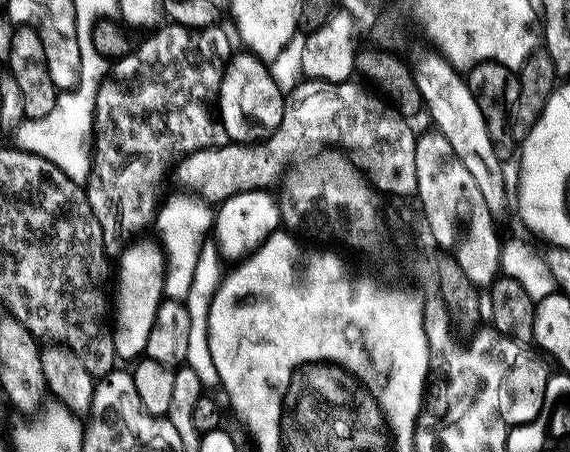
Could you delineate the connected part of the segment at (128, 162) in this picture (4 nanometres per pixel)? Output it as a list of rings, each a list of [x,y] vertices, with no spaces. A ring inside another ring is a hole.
[[[166,23],[142,46],[125,57],[117,58],[102,82],[94,108],[94,139],[90,180],[85,182],[92,214],[100,223],[106,255],[117,258],[126,248],[132,235],[155,224],[160,208],[158,180],[166,173],[166,157],[158,153],[162,137],[170,133],[166,125],[182,125],[182,133],[194,143],[207,142],[213,148],[227,144],[218,118],[218,92],[222,73],[232,56],[230,37],[217,24],[203,29]],[[160,57],[164,61],[160,63]],[[194,59],[194,73],[168,75],[166,81],[154,83],[152,65],[164,65],[174,71],[178,63]],[[146,125],[150,130],[146,133]],[[134,233],[134,234],[130,234]]]

